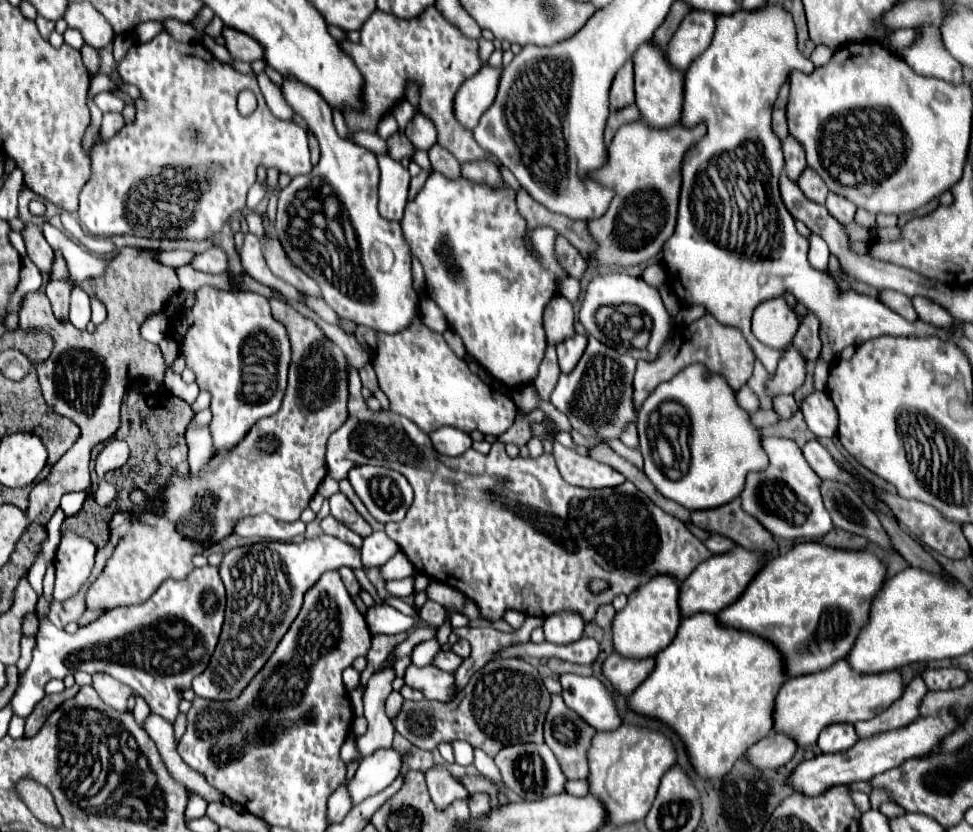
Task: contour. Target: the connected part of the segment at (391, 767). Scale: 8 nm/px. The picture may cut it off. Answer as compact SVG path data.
M376 750L374 754L366 756L358 770L356 776L348 782L348 792L352 798L352 804L360 804L364 798L382 792L386 786L392 784L392 780L400 774L402 766L402 754L396 750Z

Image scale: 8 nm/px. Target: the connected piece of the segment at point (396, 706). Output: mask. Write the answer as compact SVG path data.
M392 692L386 700L386 712L388 712L388 718L392 720L392 716L396 716L396 712L400 712L400 704L402 704L402 696L400 692Z

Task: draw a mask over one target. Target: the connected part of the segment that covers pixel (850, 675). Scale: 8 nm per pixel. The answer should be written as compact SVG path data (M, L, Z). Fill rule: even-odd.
M838 660L834 666L822 672L788 678L774 700L774 732L790 736L796 746L810 746L818 740L822 728L838 722L854 724L858 720L870 720L884 712L902 694L902 678L898 672L884 672L876 676L856 674L846 660Z

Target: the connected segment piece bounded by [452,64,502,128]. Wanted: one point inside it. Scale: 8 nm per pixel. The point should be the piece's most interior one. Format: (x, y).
(476, 94)

